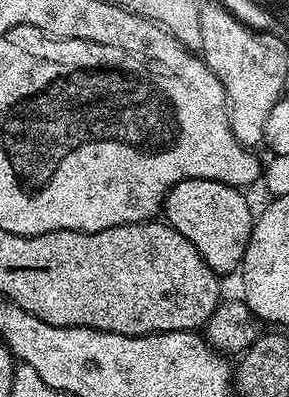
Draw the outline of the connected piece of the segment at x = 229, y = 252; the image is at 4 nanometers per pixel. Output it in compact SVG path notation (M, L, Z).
M188 179L179 181L179 185L171 188L165 197L164 222L183 233L183 237L195 245L199 257L207 261L218 277L225 277L228 271L236 272L240 268L253 232L255 211L249 208L245 195L244 190L223 185L219 181Z

